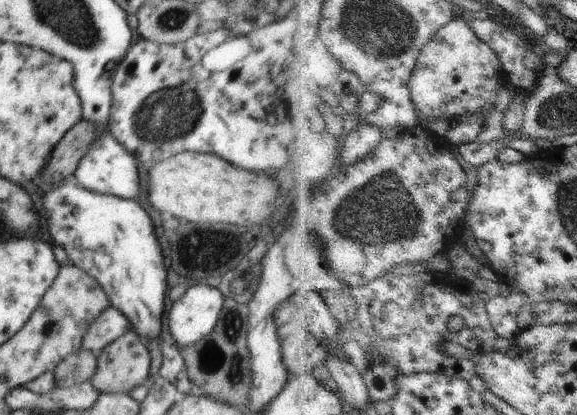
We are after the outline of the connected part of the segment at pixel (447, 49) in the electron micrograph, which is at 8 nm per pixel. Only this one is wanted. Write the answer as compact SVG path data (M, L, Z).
M461 18L442 28L432 38L432 43L428 44L420 54L418 66L411 81L412 98L419 112L427 116L439 116L452 123L464 116L489 117L492 108L498 102L498 95L502 95L502 93L498 94L498 90L508 80L508 76L500 56L476 34L476 30L468 24L468 20Z

